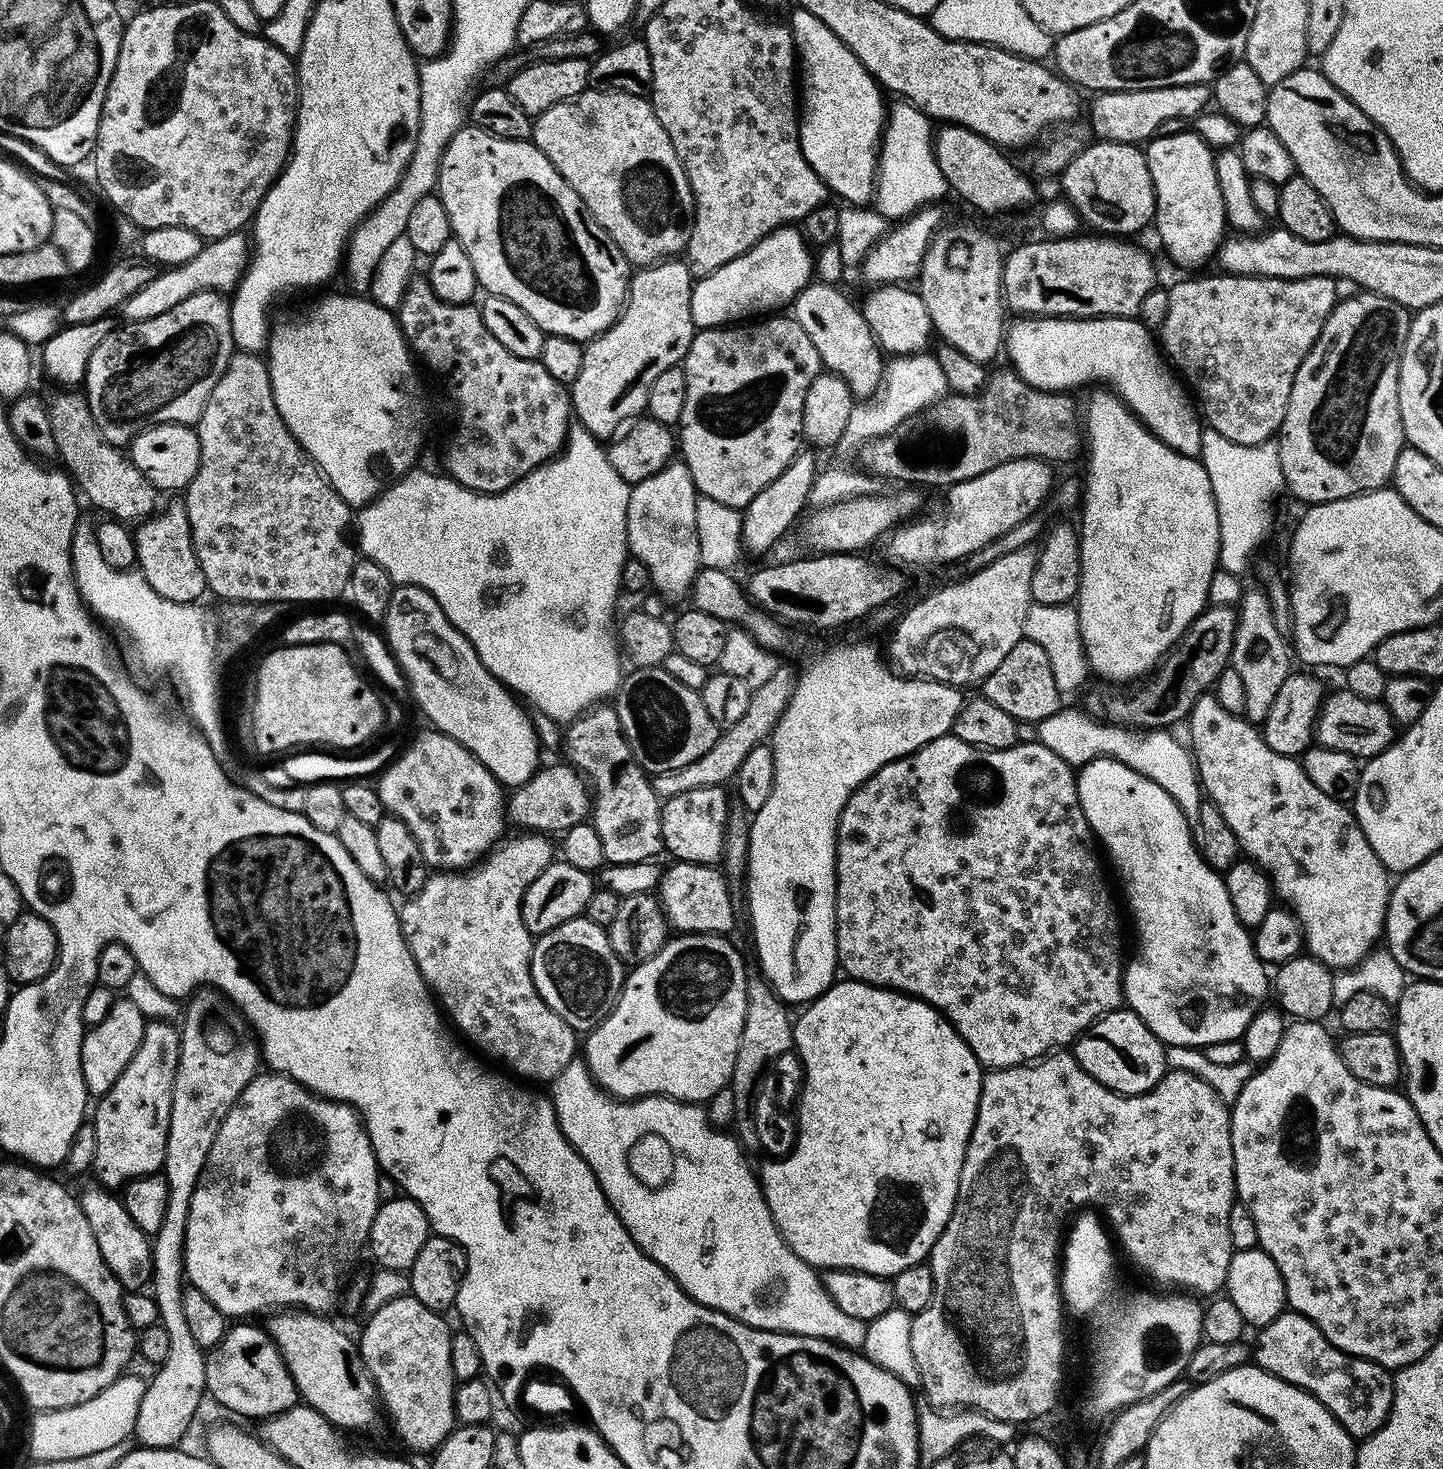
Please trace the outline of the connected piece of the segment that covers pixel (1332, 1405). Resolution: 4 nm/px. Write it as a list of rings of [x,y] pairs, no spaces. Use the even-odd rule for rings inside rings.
[[[1285,1310],[1274,1322],[1263,1325],[1256,1336],[1250,1356],[1257,1368],[1282,1378],[1282,1382],[1309,1392],[1330,1410],[1330,1414],[1353,1438],[1372,1436],[1388,1421],[1392,1409],[1394,1376],[1381,1364],[1348,1356],[1338,1350],[1310,1322],[1298,1312]]]

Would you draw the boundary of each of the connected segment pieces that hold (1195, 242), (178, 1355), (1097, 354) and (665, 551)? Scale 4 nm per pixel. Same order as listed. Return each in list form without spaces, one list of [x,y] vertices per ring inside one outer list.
[[[1195,130],[1164,135],[1147,141],[1144,148],[1156,195],[1154,229],[1174,263],[1184,268],[1200,268],[1219,253],[1226,239],[1222,190],[1218,190],[1214,174],[1214,150]]]
[[[204,986],[187,997],[182,1012],[183,1020],[184,1024],[180,1028],[180,1061],[174,1078],[170,1130],[162,1169],[168,1187],[166,1214],[162,1226],[158,1226],[151,1237],[150,1295],[158,1306],[159,1323],[164,1325],[166,1335],[170,1338],[170,1354],[166,1354],[163,1362],[153,1371],[156,1373],[152,1380],[150,1376],[142,1394],[142,1406],[138,1406],[134,1440],[137,1445],[146,1448],[177,1447],[200,1408],[200,1399],[206,1396],[206,1352],[198,1346],[198,1342],[194,1342],[186,1322],[186,1313],[182,1310],[186,1287],[184,1243],[190,1198],[194,1198],[198,1178],[206,1166],[206,1158],[220,1123],[235,1106],[236,1097],[258,1075],[262,1064],[257,1037],[250,1031],[244,1017],[216,989]]]
[[[1029,316],[1013,321],[1006,332],[1006,356],[1008,352],[1011,367],[1027,384],[1043,392],[1063,393],[1083,384],[1107,386],[1162,443],[1183,456],[1199,457],[1204,428],[1197,405],[1162,355],[1153,333],[1139,319]]]
[[[682,462],[668,464],[658,474],[646,478],[642,482],[631,485],[630,502],[626,506],[626,530],[628,531],[628,550],[650,570],[652,588],[661,597],[684,596],[687,597],[700,573],[700,543],[698,542],[698,522],[696,521],[697,491],[690,478],[690,470]]]

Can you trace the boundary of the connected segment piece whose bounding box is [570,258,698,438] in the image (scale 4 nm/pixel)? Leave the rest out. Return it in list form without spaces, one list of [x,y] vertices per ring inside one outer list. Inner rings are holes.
[[[669,258],[647,266],[640,266],[631,273],[628,281],[628,299],[624,302],[619,318],[600,336],[587,341],[584,349],[582,374],[570,386],[572,410],[579,427],[591,436],[612,438],[629,422],[637,419],[647,409],[650,386],[658,374],[677,367],[690,350],[690,342],[698,329],[690,314],[690,298],[694,277],[687,263],[680,258]]]

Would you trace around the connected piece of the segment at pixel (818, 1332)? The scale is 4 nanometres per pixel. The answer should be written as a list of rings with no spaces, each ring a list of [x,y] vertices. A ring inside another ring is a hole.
[[[580,1058],[572,1060],[570,1066],[566,1066],[566,1070],[562,1070],[562,1074],[558,1074],[558,1078],[551,1081],[550,1088],[552,1088],[550,1099],[556,1111],[558,1126],[562,1130],[562,1134],[570,1142],[570,1146],[574,1146],[574,1150],[583,1158],[586,1166],[590,1166],[590,1170],[594,1170],[594,1178],[598,1178],[604,1191],[604,1197],[618,1214],[622,1226],[626,1226],[632,1241],[649,1258],[658,1262],[658,1266],[662,1266],[675,1278],[685,1294],[697,1300],[702,1306],[724,1312],[730,1318],[751,1328],[767,1332],[789,1332],[795,1336],[822,1338],[832,1341],[833,1344],[839,1344],[842,1348],[863,1349],[866,1342],[867,1323],[858,1318],[850,1318],[850,1314],[842,1314],[842,1310],[838,1310],[838,1306],[834,1306],[830,1294],[826,1294],[824,1281],[818,1275],[817,1269],[802,1262],[802,1258],[798,1258],[798,1254],[794,1254],[794,1250],[790,1250],[790,1246],[782,1238],[782,1234],[770,1214],[770,1206],[766,1206],[766,1198],[764,1191],[760,1189],[757,1173],[754,1168],[752,1172],[747,1158],[744,1157],[745,1149],[735,1135],[728,1133],[727,1136],[724,1133],[727,1131],[714,1126],[707,1111],[699,1103],[672,1100],[668,1096],[644,1096],[640,1100],[634,1101],[615,1099],[596,1085],[592,1075],[588,1072],[588,1065]]]

